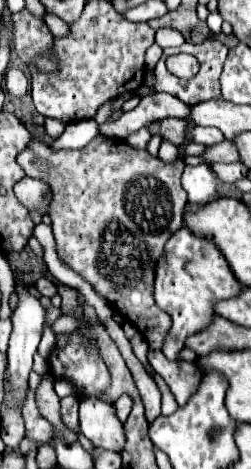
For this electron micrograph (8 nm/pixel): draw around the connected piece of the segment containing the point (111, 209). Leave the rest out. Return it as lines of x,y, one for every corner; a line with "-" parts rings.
98,134
84,148
56,152
34,138
18,156
18,164
28,176
40,178
52,186
54,200
50,206
50,218
58,258
90,282
96,294
100,294
114,312
124,316
128,322
134,322
136,330
144,336
150,348
160,348
172,320
154,302
154,270
164,252
164,244
176,230
182,228
182,214
188,202
186,192
180,186
184,162
178,160
174,164
166,164
150,152
138,150
120,138
106,138

